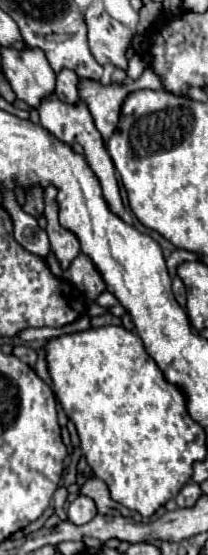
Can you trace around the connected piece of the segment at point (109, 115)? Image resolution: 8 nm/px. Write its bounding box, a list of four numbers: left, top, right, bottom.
[78,68,162,144]

